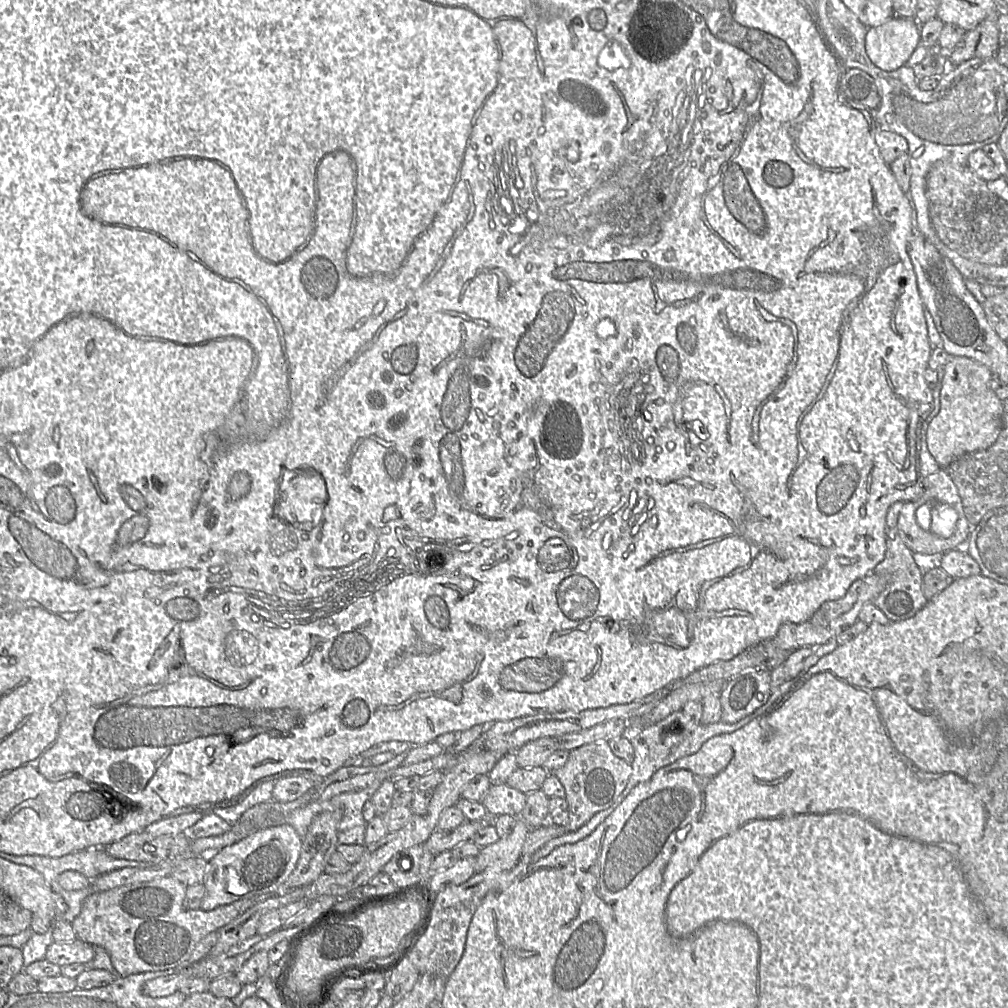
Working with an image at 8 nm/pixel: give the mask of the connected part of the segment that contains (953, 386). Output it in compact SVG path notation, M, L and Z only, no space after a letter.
M951 356L943 369L940 404L936 409L933 399L933 409L921 429L921 439L922 436L925 437L930 454L941 468L946 468L958 458L983 450L996 441L1002 428L1004 407L1003 401L990 388L990 381L994 378L994 375L985 365L967 357Z

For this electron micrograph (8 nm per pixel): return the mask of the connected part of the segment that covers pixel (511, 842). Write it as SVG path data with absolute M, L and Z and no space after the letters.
M518 817L510 834L481 848L476 856L475 873L485 869L511 870L514 868L522 856L522 847L531 829L521 817Z

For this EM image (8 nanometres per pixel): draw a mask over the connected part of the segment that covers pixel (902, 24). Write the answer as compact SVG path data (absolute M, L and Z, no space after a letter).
M893 16L881 25L868 27L865 50L869 59L885 71L905 65L920 44L920 25L915 18Z

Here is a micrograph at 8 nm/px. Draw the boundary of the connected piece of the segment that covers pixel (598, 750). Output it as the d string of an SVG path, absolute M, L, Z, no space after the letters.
M597 740L570 751L565 765L551 772L565 789L568 803L569 822L565 826L569 832L586 824L596 813L611 807L622 794L632 773L631 764L617 757L608 742Z

